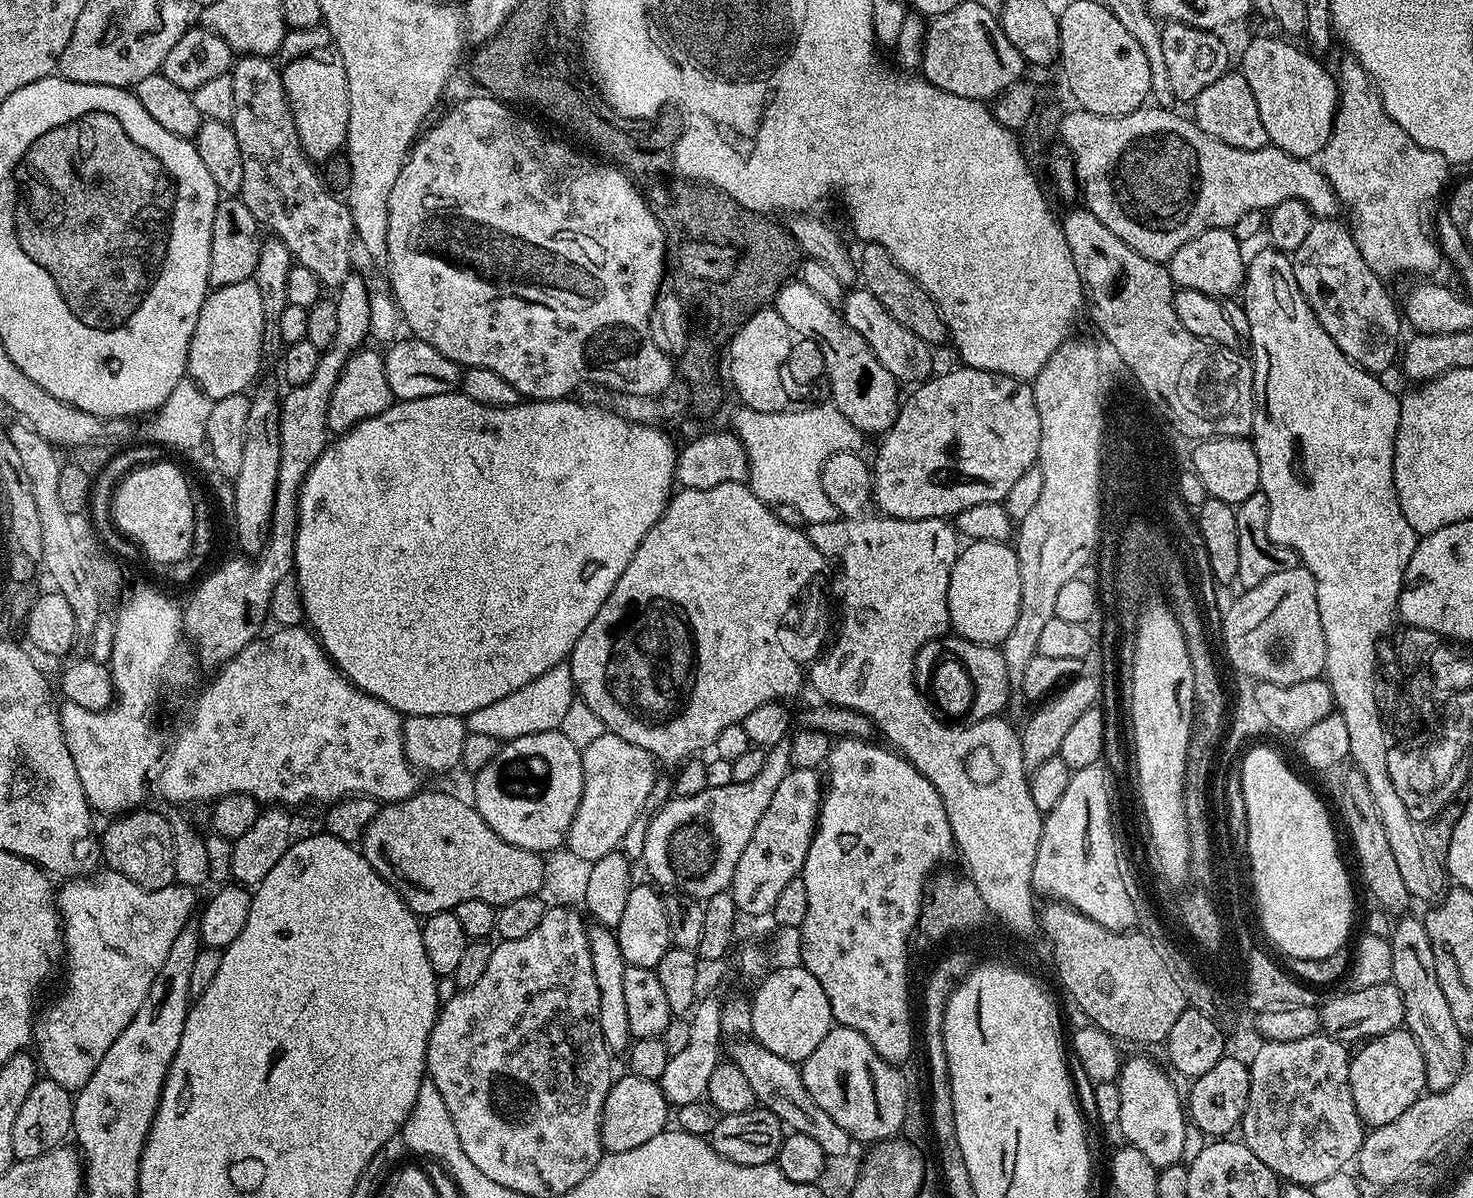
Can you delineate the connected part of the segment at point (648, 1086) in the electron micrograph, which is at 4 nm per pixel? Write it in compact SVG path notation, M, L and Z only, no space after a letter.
M625 1074L621 1080L620 1077L613 1079L600 1119L600 1137L605 1153L634 1150L634 1146L642 1146L642 1142L650 1142L650 1138L665 1131L669 1124L670 1105L657 1081L631 1074Z

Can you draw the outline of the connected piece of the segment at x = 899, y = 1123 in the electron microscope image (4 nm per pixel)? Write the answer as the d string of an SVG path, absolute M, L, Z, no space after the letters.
M839 1026L831 1028L826 1038L818 1042L818 1050L814 1050L810 1058L803 1060L800 1068L806 1090L810 1090L810 1098L814 1098L814 1102L818 1102L818 1106L822 1106L822 1110L826 1110L826 1114L830 1114L830 1118L834 1118L834 1122L838 1122L838 1126L850 1133L856 1142L891 1140L899 1133L896 1131L903 1126L904 1115L908 1112L908 1092L904 1089L900 1071L897 1065L889 1064L881 1058L874 1046L870 1046L870 1042L866 1042L866 1038L858 1034L858 1030Z

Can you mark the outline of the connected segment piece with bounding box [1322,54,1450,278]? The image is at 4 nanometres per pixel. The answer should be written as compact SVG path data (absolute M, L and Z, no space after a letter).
M1344 54L1340 60L1340 72L1336 76L1336 116L1332 119L1332 133L1326 142L1322 153L1322 171L1325 178L1330 182L1330 186L1334 190L1337 200L1340 201L1343 211L1348 211L1347 223L1350 225L1350 231L1354 242L1358 246L1358 250L1362 254L1362 258L1366 262L1366 266L1370 266L1381 277L1388 278L1391 272L1420 272L1416 274L1428 274L1431 268L1436 268L1442 263L1442 253L1440 245L1434 239L1434 213L1437 211L1438 204L1436 199L1440 196L1440 191L1444 188L1444 179L1448 176L1450 165L1446 158L1442 158L1442 154L1438 154L1434 150L1426 150L1422 146L1418 146L1418 142L1414 142L1414 138L1410 138L1410 134L1406 134L1406 130L1402 130L1402 126L1398 126L1398 122L1394 122L1394 118L1390 118L1390 114L1386 114L1384 103L1380 97L1380 93L1376 90L1376 85L1372 82L1372 77L1368 75L1368 71L1356 61L1355 56Z

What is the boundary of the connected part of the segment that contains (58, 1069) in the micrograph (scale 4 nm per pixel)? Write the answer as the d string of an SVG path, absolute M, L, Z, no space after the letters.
M111 870L68 878L61 884L64 885L58 888L58 911L62 921L62 952L68 955L68 988L61 990L57 1000L49 1002L41 1016L39 1013L35 1017L34 1044L40 1047L38 1064L43 1075L58 1082L58 1086L78 1090L90 1082L106 1050L110 1050L118 1034L130 1026L130 1018L138 1014L138 1006L146 1002L146 994L150 994L150 986L154 986L154 978L158 978L158 970L162 970L162 962L170 955L174 938L189 927L191 920L188 919L192 911L193 916L197 911L197 893L175 882L151 892L127 880L121 872Z

